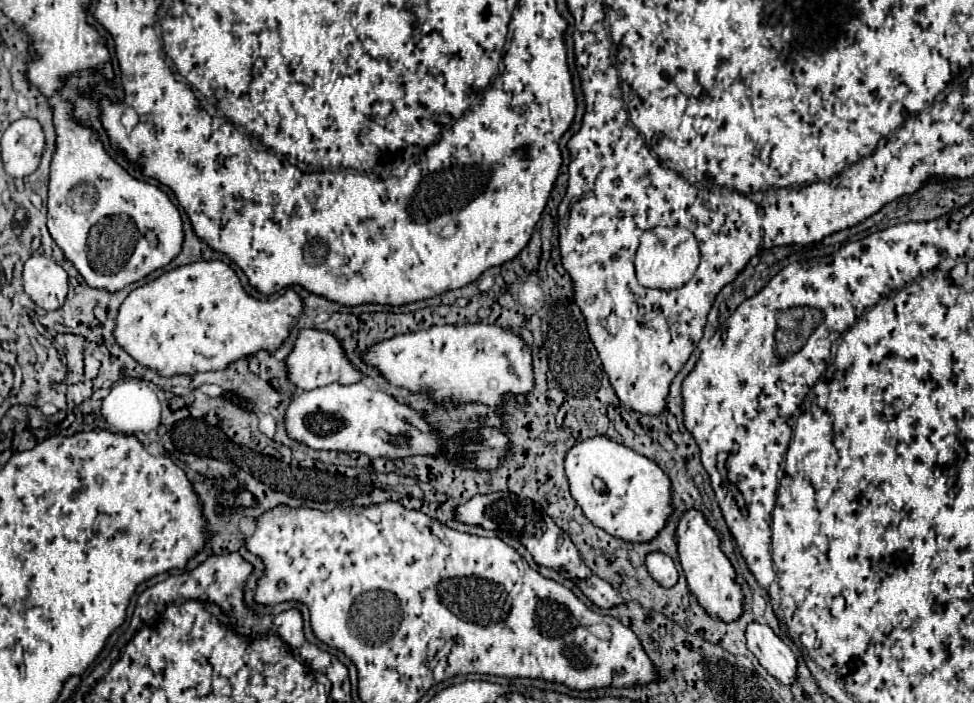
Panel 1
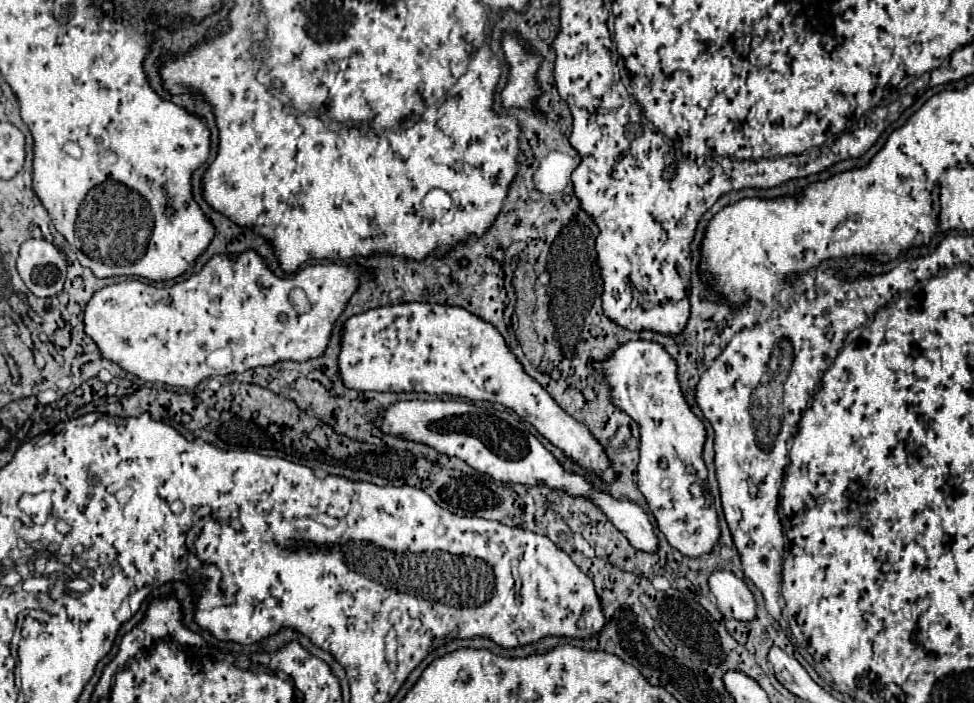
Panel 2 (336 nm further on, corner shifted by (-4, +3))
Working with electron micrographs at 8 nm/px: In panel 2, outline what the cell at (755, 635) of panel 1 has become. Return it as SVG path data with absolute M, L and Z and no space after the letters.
M716 570L710 580L710 590L716 596L718 608L726 618L752 622L756 618L756 600L744 580L728 570Z

